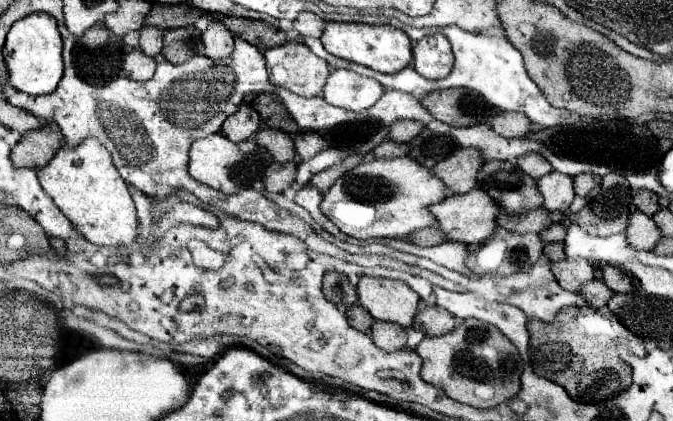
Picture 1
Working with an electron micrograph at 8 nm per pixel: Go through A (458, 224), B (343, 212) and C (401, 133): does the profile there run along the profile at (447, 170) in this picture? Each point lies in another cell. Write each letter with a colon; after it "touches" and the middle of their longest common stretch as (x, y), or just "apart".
A: touches (462, 193)
B: touches (441, 179)
C: apart

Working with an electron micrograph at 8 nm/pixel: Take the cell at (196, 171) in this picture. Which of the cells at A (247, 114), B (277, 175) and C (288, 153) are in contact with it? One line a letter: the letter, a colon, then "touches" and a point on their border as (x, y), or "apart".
A: touches (234, 141)
B: touches (266, 169)
C: touches (264, 148)

